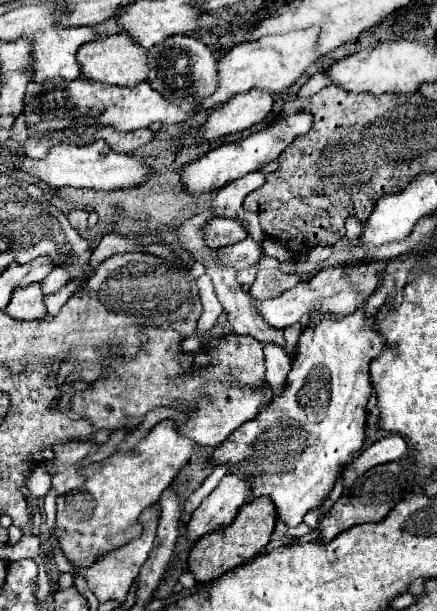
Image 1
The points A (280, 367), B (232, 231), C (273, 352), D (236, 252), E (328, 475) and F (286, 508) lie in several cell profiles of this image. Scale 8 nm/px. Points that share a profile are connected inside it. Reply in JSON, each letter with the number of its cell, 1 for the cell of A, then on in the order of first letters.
{"A":1,"B":2,"C":1,"D":3,"E":4,"F":4}

